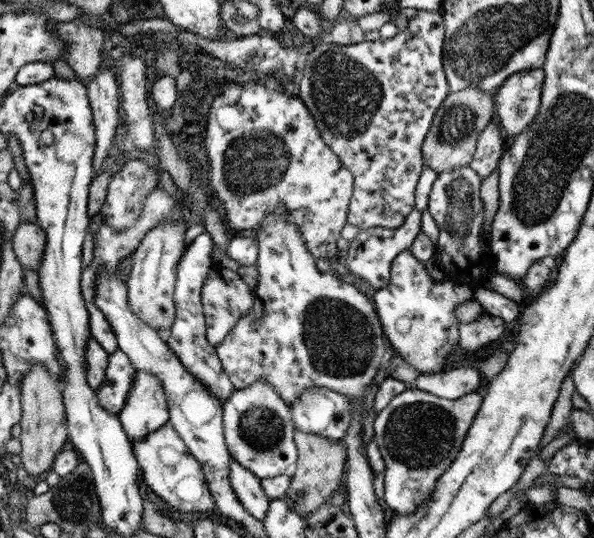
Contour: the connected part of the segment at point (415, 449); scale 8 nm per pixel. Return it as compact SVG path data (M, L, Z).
M409 388L397 394L376 415L373 440L379 446L386 467L383 499L394 515L414 513L432 497L436 481L457 458L482 401L478 392L448 400L425 390Z

